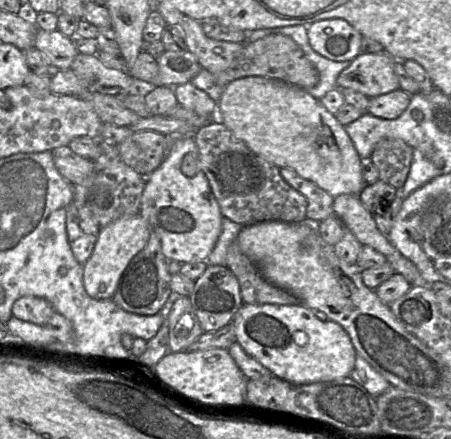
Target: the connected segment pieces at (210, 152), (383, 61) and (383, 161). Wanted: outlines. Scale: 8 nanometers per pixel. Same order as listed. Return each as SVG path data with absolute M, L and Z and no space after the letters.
M219 119L211 120L194 136L201 170L207 176L223 217L247 226L263 221L303 223L307 199L281 176L280 168L254 153Z
M385 51L361 53L339 74L337 88L349 88L369 98L400 89L394 61Z
M396 138L381 139L370 156L379 172L381 181L400 189L406 182L413 149L406 142Z

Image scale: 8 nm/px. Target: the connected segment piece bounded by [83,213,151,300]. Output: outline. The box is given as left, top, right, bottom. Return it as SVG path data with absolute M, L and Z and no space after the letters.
M140 213L122 217L100 229L93 252L83 264L83 285L90 297L112 299L123 272L131 259L147 245L150 234L151 228Z

